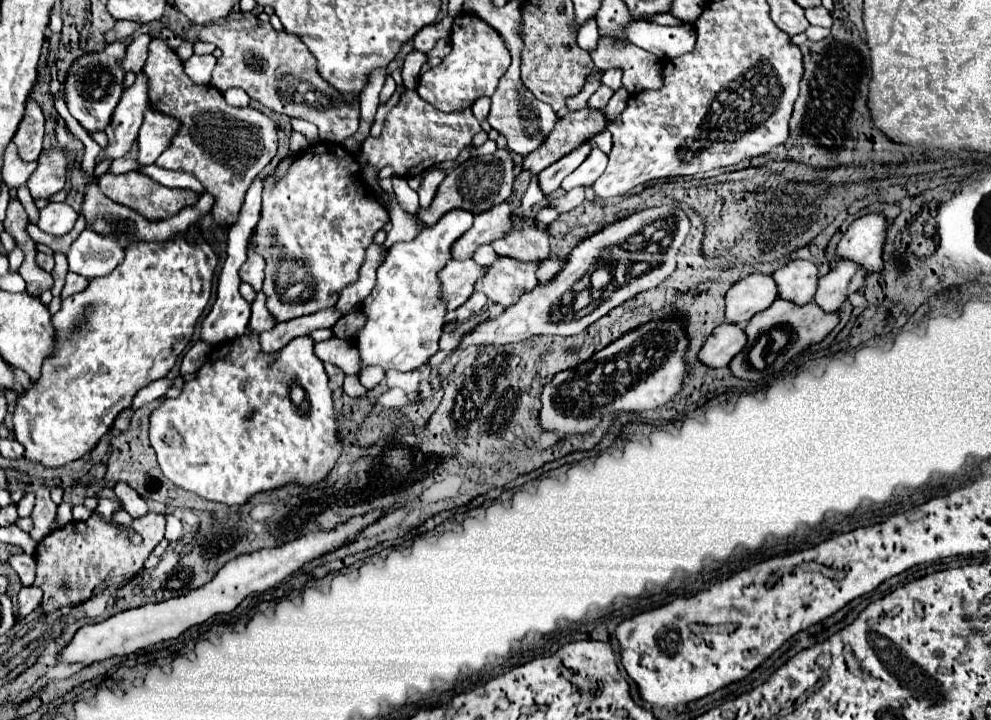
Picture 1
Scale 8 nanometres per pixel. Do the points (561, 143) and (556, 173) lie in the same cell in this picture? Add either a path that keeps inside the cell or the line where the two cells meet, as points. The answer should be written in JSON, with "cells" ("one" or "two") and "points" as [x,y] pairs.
{"cells":"two","points":[[538,174],[546,169],[546,167],[550,167],[552,163],[557,163],[564,155],[570,154],[570,151],[577,150],[582,143],[589,140]]}

